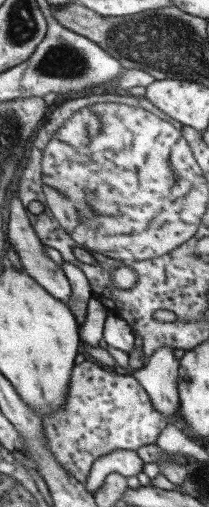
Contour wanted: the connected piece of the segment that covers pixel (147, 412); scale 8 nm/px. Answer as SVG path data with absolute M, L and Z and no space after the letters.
M84 360L75 365L69 385L69 399L55 415L42 418L49 448L75 478L88 482L93 462L117 449L135 450L157 443L167 424L155 408L139 379L103 369L98 362Z

